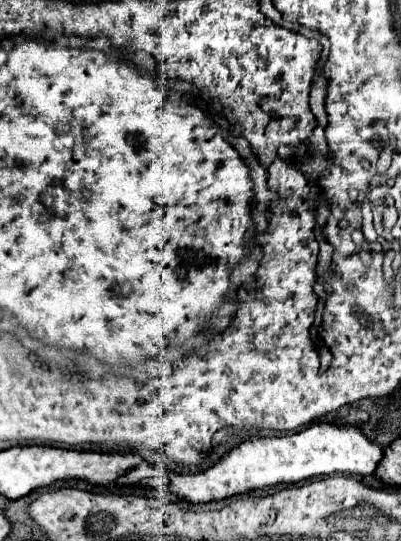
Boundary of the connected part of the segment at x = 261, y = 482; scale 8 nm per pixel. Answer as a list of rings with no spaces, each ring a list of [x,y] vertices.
[[[315,424],[309,426],[297,434],[291,436],[279,436],[279,438],[251,438],[243,444],[239,444],[235,450],[231,450],[223,460],[219,460],[215,466],[205,470],[205,474],[181,474],[170,472],[171,492],[191,504],[207,504],[207,502],[219,502],[237,494],[245,494],[251,490],[263,490],[277,484],[297,484],[301,480],[313,478],[313,476],[325,476],[325,474],[373,474],[377,462],[383,456],[383,448],[379,444],[369,442],[359,428],[355,426],[333,426],[333,424]]]

